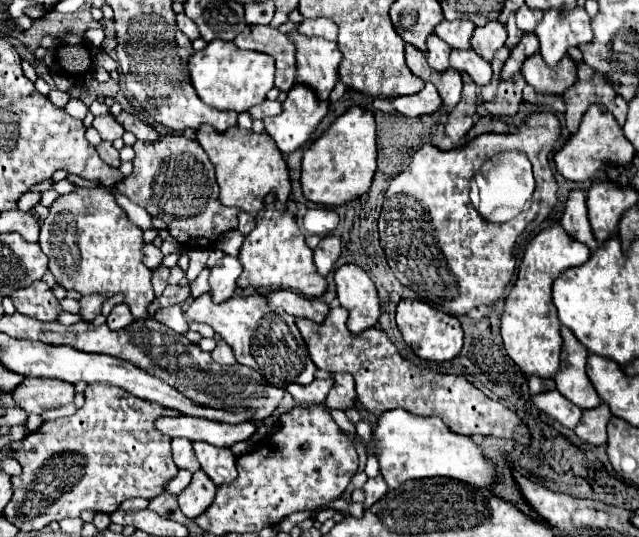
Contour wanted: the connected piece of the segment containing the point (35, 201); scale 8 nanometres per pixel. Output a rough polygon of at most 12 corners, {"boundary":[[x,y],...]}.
{"boundary":[[26,192],[18,202],[18,210],[28,212],[40,204],[42,192]]}

